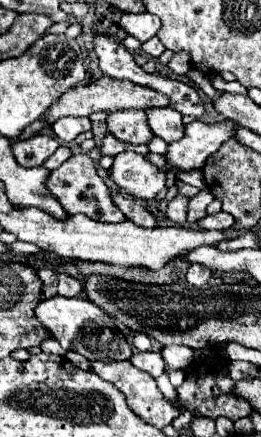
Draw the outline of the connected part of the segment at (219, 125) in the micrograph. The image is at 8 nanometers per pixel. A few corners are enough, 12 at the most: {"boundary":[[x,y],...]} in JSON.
{"boundary":[[233,120],[191,122],[165,158],[181,172],[203,168],[237,134]]}

